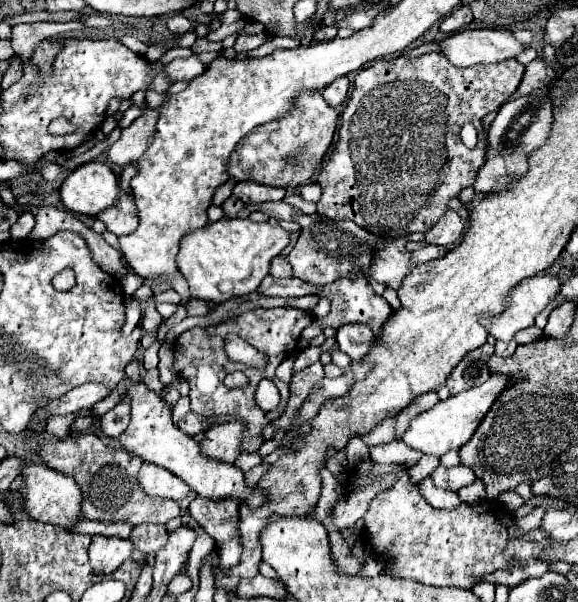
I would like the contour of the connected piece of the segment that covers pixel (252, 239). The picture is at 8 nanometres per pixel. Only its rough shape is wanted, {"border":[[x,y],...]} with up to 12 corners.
{"border":[[224,217],[184,237],[192,297],[256,291],[282,227]]}

